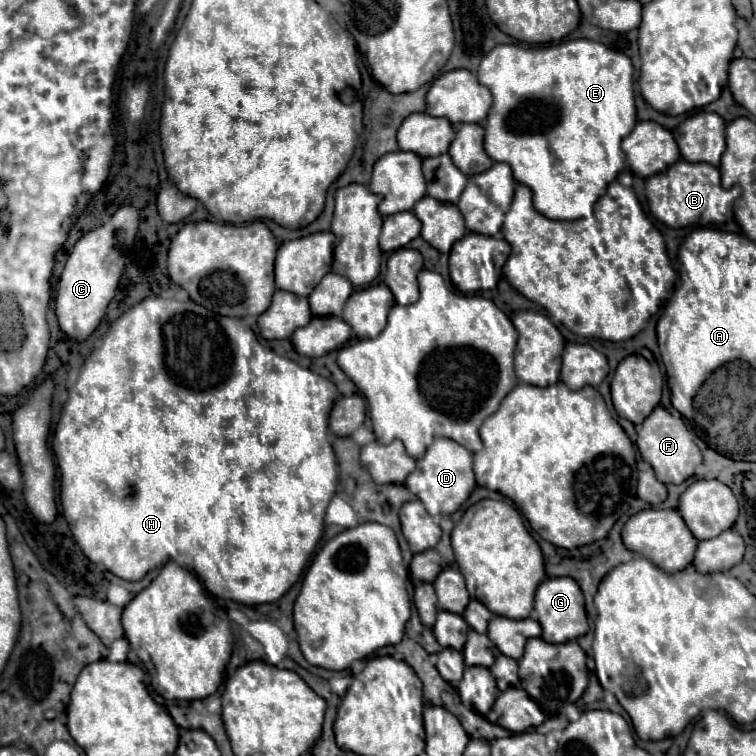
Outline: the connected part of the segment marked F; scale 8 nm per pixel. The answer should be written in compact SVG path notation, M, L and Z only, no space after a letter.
M658 405L644 419L644 423L638 431L636 445L638 445L642 459L654 467L656 477L666 485L686 481L688 477L694 475L694 469L702 463L702 453L700 453L698 445L692 441L692 433L686 429L684 421L680 417L670 415L670 411L666 411L662 405Z

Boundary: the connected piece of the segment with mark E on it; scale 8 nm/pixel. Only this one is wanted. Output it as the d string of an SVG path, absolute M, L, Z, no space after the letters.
M590 39L546 47L496 45L482 59L477 78L494 97L484 125L486 153L494 161L510 165L514 179L532 189L534 209L548 219L572 221L590 217L606 187L624 171L626 155L620 143L636 125L632 73L630 57Z

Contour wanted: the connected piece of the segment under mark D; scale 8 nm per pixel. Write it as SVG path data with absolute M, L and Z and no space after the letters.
M436 437L422 459L418 459L416 469L408 475L406 487L426 505L430 515L450 515L454 513L476 487L472 471L472 453L452 439Z

